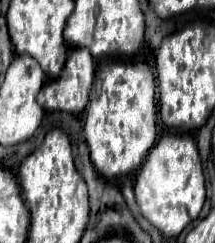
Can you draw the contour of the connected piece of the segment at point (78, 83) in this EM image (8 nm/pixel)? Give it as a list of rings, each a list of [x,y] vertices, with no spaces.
[[[71,49],[67,65],[57,79],[51,79],[39,91],[39,105],[47,111],[67,111],[79,115],[85,111],[93,85],[93,57],[87,49]]]

